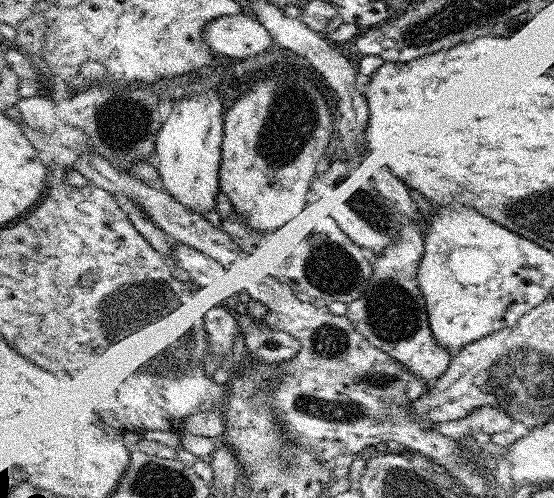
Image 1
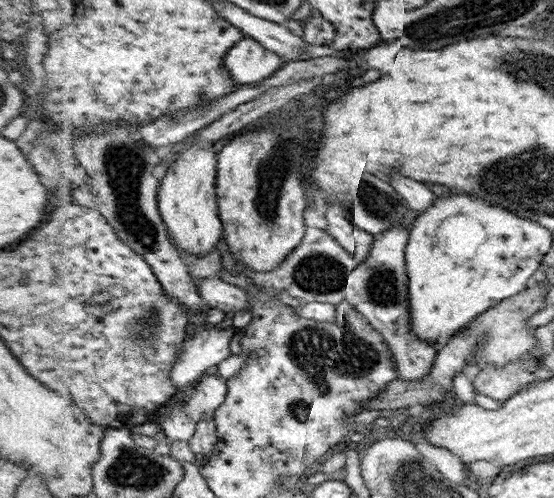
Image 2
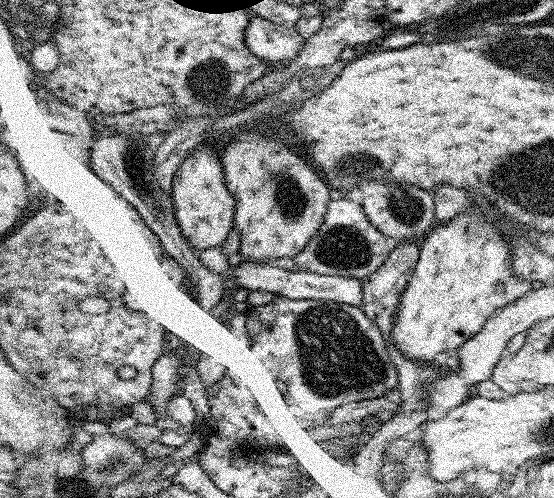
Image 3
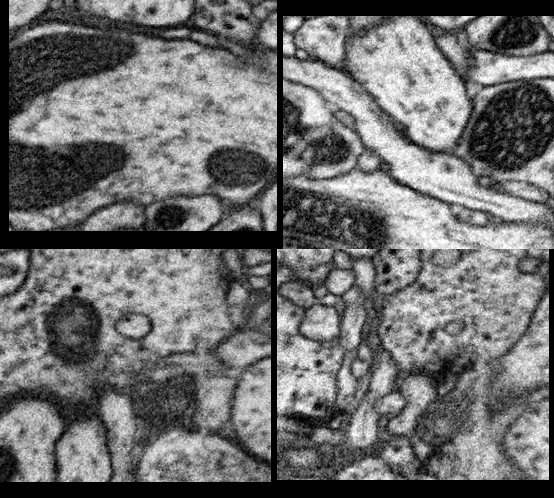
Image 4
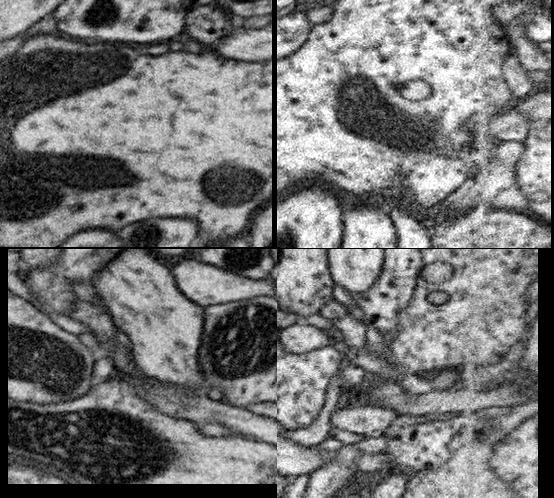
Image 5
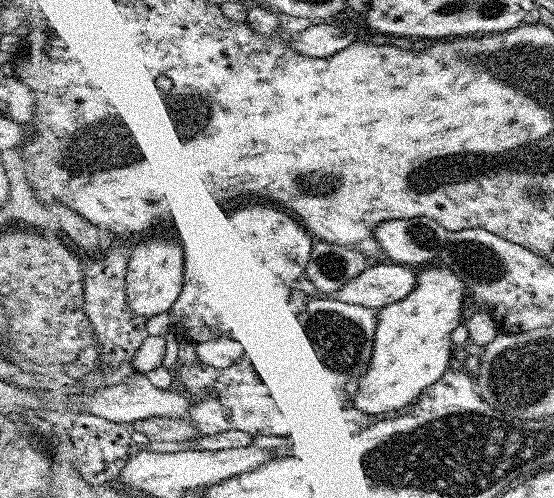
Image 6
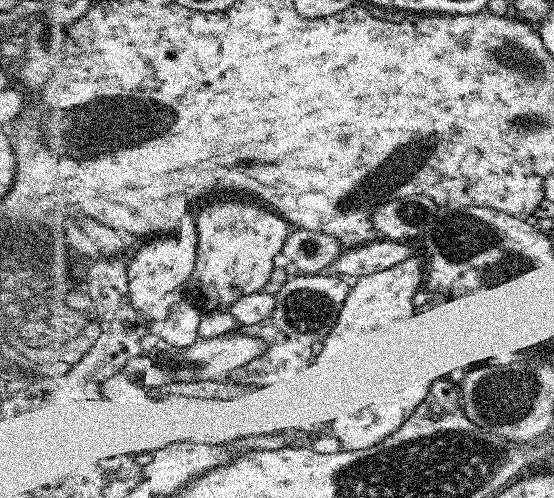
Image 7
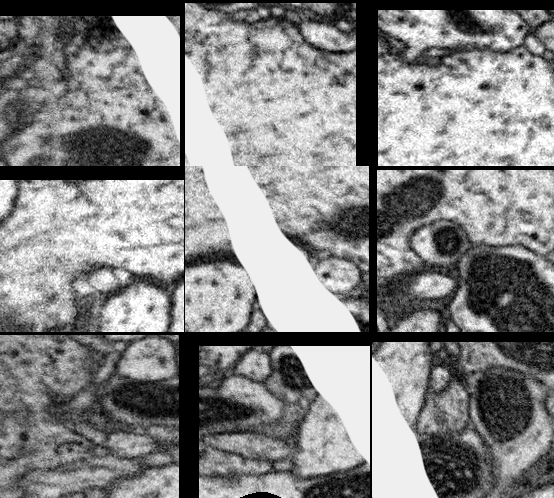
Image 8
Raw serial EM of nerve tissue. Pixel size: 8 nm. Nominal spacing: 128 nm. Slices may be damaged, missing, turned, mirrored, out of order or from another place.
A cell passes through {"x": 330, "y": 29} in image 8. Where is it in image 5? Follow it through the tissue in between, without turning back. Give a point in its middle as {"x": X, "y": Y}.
{"x": 284, "y": 35}

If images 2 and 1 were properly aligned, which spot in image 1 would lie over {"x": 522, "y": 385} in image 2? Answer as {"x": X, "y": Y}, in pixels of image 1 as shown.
{"x": 528, "y": 412}

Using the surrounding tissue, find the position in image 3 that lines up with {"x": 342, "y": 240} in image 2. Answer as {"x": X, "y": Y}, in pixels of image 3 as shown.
{"x": 370, "y": 208}

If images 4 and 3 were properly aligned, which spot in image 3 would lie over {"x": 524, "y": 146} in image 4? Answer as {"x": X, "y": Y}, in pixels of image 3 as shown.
{"x": 322, "y": 371}

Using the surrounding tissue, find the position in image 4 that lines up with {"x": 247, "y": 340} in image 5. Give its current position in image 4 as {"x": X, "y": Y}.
{"x": 522, "y": 122}

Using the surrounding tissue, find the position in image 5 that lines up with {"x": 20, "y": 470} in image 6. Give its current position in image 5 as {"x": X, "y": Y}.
{"x": 514, "y": 467}

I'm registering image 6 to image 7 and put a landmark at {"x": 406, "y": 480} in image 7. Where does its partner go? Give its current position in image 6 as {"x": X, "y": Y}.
{"x": 415, "y": 465}

